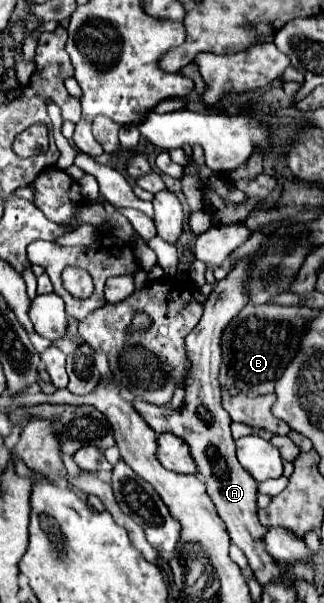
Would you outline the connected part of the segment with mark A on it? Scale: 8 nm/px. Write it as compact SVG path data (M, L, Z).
M238 259L226 279L218 281L214 291L210 293L208 301L204 303L204 315L200 323L188 333L186 337L186 353L190 367L186 369L186 395L184 395L184 407L172 409L168 405L156 407L144 401L134 401L134 407L138 413L146 419L146 423L160 435L160 433L174 433L176 437L184 439L190 447L192 459L198 465L200 475L208 483L208 495L216 505L218 515L228 527L230 539L234 545L238 545L244 555L248 557L248 565L254 571L254 577L260 585L278 581L282 577L282 571L262 545L262 535L266 533L266 527L260 525L256 515L256 481L254 477L238 463L236 459L236 447L230 433L230 417L222 407L222 391L218 383L218 367L220 367L220 335L226 327L226 321L230 321L238 309L242 309L250 297L246 293L246 281L250 277L252 259Z

